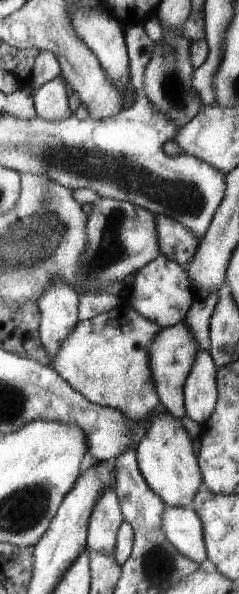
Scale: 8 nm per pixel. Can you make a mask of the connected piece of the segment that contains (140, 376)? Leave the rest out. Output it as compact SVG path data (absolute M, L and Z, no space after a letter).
M119 305L109 312L85 321L78 321L72 334L62 342L60 352L56 354L51 366L53 369L88 402L116 408L128 420L140 422L146 420L161 406L157 388L152 380L152 366L150 366L150 344L154 342L156 334L162 330L156 322L144 318L130 305Z

